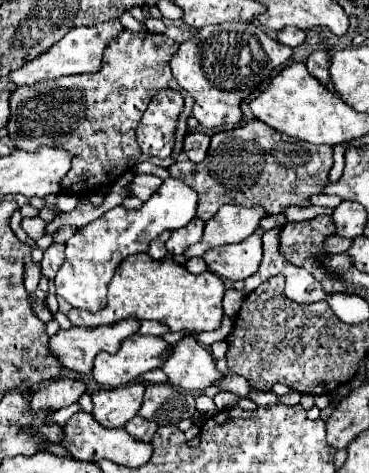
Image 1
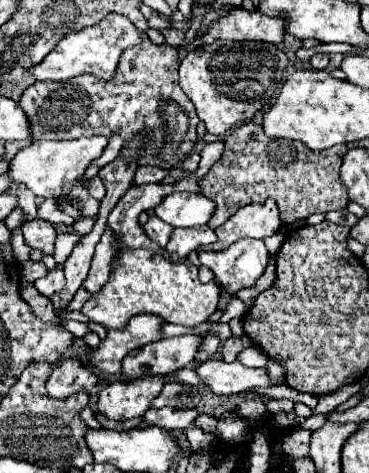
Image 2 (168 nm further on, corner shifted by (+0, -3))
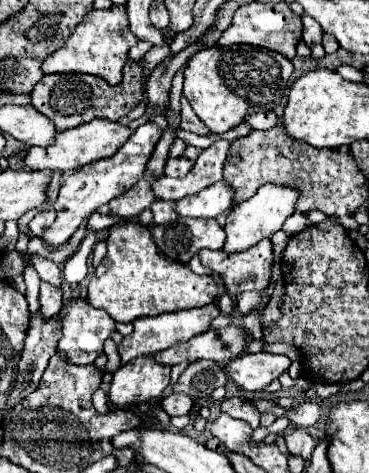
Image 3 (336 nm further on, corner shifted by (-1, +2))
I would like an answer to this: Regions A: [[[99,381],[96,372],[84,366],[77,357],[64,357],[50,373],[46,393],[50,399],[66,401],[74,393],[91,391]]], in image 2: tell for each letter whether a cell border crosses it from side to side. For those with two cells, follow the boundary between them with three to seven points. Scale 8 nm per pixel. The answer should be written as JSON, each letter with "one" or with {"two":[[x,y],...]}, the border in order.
{"A":"one"}

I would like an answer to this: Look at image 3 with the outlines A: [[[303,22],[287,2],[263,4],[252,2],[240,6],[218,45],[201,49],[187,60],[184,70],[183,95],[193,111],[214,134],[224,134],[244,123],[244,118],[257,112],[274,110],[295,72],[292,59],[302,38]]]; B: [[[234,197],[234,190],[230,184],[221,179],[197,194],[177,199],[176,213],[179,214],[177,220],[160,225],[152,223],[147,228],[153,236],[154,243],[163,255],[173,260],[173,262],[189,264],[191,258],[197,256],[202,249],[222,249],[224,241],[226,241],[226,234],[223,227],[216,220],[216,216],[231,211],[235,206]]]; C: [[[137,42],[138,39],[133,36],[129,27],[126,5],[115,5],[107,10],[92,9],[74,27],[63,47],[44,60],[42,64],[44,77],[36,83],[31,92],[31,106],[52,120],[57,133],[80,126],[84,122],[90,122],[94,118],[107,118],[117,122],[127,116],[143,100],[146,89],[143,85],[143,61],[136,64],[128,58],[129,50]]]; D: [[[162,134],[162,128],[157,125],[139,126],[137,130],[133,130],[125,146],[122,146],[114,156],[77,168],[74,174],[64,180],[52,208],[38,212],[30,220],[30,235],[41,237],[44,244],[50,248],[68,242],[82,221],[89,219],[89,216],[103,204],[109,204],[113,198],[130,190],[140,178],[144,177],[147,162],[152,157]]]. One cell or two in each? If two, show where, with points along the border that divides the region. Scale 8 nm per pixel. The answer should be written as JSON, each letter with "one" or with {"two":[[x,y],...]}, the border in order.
{"A":{"two":[[218,45],[249,44],[251,46],[265,47],[276,51],[290,60]]},"B":{"two":[[179,217],[213,217],[215,219]]},"C":{"two":[[128,60],[122,68],[121,81],[115,86],[91,73],[55,72],[44,75]]},"D":{"two":[[52,207],[55,217],[41,236]]}}

